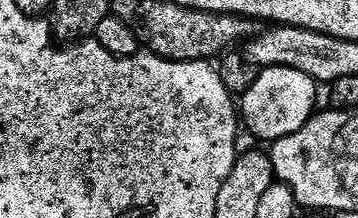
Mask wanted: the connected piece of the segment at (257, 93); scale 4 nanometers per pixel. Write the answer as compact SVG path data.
M268 68L261 70L256 83L241 96L240 115L243 124L256 137L273 143L295 134L310 121L317 106L318 83L295 68Z

